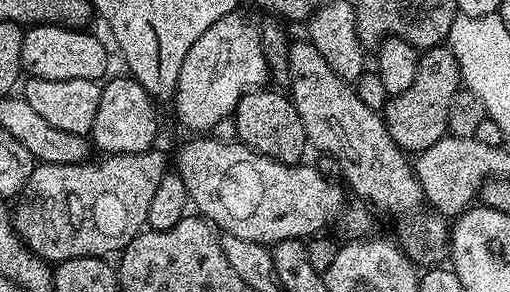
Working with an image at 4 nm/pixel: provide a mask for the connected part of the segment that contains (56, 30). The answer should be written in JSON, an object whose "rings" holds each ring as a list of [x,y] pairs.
{"rings":[[[57,23],[28,26],[23,32],[21,45],[23,71],[32,79],[45,81],[102,80],[108,74],[107,47],[97,36],[90,35],[89,32],[87,29],[61,27]]]}

